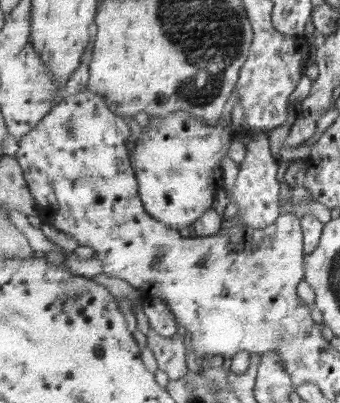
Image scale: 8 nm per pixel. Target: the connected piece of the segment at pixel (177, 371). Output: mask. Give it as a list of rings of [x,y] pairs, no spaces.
[[[150,330],[146,337],[148,348],[157,357],[159,369],[168,375],[169,380],[180,379],[189,372],[188,344],[184,336],[163,337]]]

